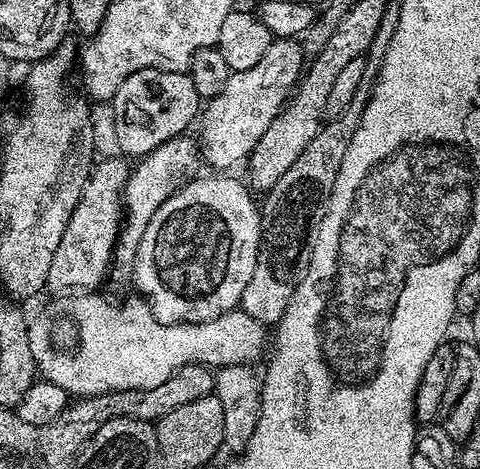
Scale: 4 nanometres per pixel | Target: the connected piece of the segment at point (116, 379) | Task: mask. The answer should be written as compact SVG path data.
M72 293L67 297L60 297L56 304L49 309L45 315L34 318L28 325L28 336L30 337L30 353L36 362L37 372L47 382L58 385L62 390L68 392L72 397L87 397L90 395L101 395L107 391L137 391L138 389L154 389L154 385L162 385L162 381L166 381L178 369L182 369L186 365L194 365L200 363L203 367L209 369L219 369L226 366L238 366L240 364L252 365L260 354L263 356L266 351L266 343L264 347L264 331L265 324L254 321L254 317L250 317L245 311L239 309L235 311L227 311L222 313L222 317L214 317L205 323L160 323L154 317L152 307L148 304L148 300L143 297L135 297L136 299L124 299L120 304L111 303L104 295L96 295L100 293Z

